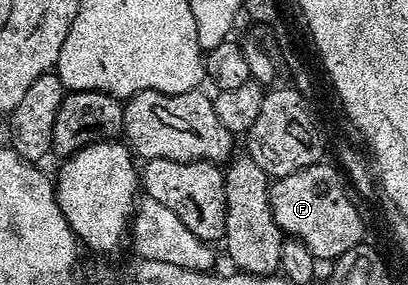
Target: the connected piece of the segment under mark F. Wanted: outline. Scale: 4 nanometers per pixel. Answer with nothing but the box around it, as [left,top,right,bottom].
[268,163,360,259]

